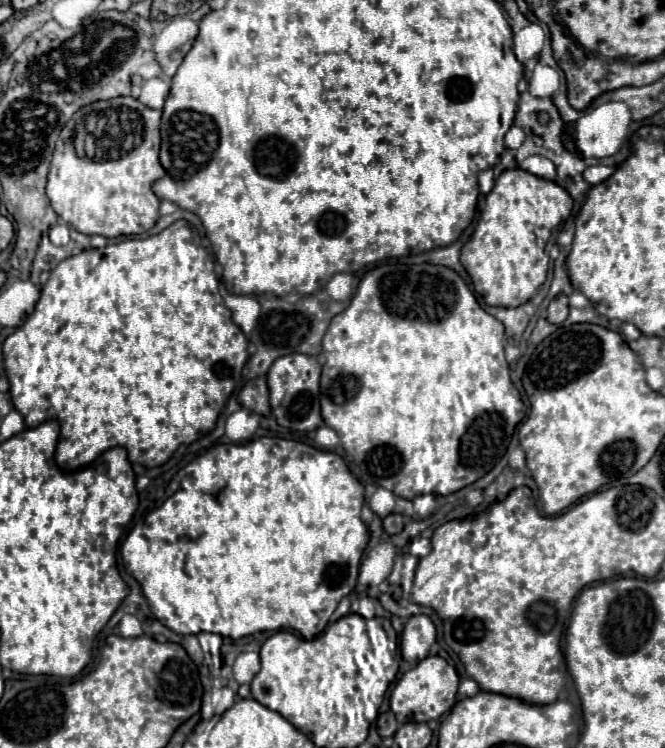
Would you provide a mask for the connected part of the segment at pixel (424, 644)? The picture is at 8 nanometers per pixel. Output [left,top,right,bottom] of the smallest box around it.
[400,615,436,665]

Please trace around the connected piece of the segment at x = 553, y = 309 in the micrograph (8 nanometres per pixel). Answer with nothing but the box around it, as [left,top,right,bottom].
[548,295,568,325]

